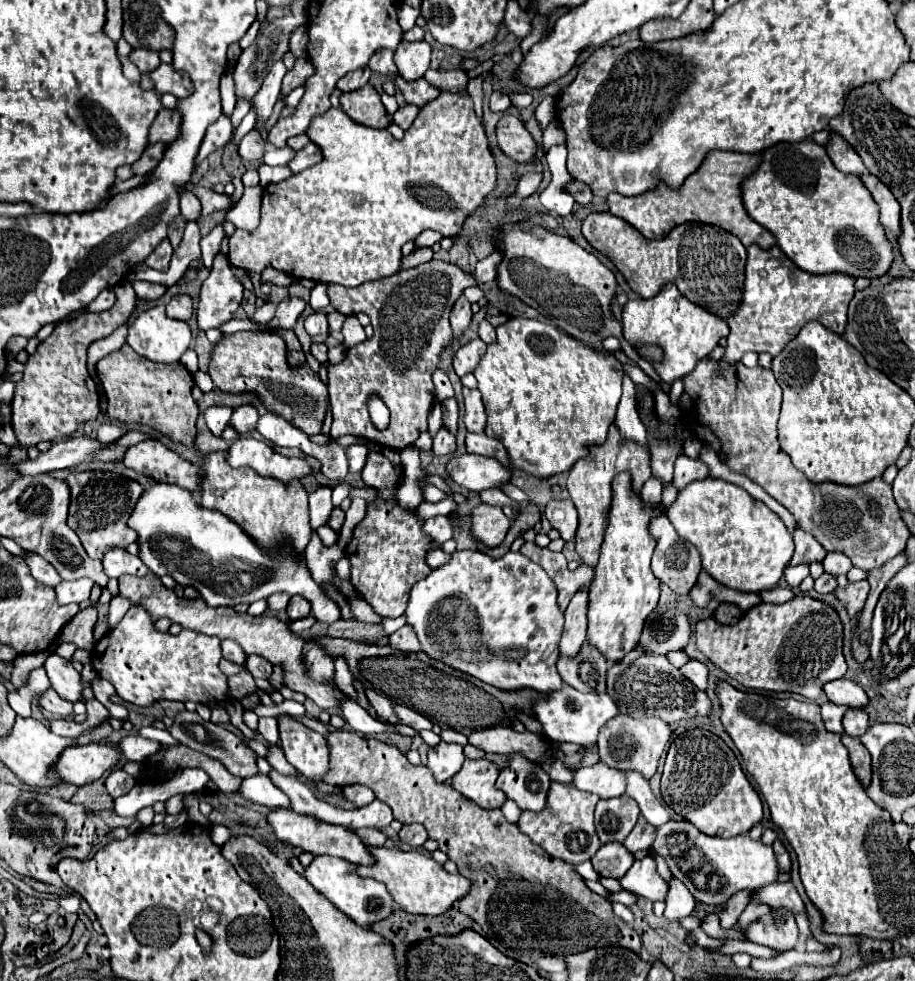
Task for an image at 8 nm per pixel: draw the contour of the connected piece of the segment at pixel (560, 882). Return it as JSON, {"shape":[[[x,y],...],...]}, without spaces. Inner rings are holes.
{"shape":[[[335,729],[327,733],[327,743],[331,745],[331,769],[325,781],[337,787],[355,783],[365,785],[375,793],[379,801],[387,803],[393,809],[393,815],[399,823],[423,825],[429,833],[429,839],[435,839],[439,843],[439,849],[457,863],[459,873],[471,881],[471,891],[459,901],[459,911],[473,917],[483,927],[483,933],[489,939],[495,939],[509,949],[523,951],[533,959],[545,955],[567,957],[579,951],[607,945],[625,947],[635,953],[641,951],[639,935],[633,931],[633,927],[625,925],[625,921],[621,921],[613,913],[613,905],[605,897],[593,893],[573,865],[563,863],[561,859],[555,859],[547,855],[547,851],[543,851],[541,847],[533,845],[531,839],[523,835],[515,823],[503,819],[503,813],[499,809],[481,809],[459,791],[455,791],[449,783],[435,781],[425,765],[411,765],[395,745],[381,743],[373,737],[359,737],[357,733],[345,729]],[[475,863],[497,865],[497,875],[501,881],[497,883],[495,879],[483,875]]]}

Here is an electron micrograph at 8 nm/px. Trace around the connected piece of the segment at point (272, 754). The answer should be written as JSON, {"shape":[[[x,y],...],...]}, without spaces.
{"shape":[[[271,745],[271,747],[269,747],[267,761],[271,763],[271,767],[273,767],[275,771],[281,771],[283,775],[297,775],[297,769],[295,769],[291,763],[287,763],[287,759],[285,759],[285,755],[283,755],[283,749],[281,749],[279,745]]]}

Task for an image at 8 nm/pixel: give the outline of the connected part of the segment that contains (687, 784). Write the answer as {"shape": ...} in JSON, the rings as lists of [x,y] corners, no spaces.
{"shape":[[[689,729],[683,735],[679,735],[665,757],[663,777],[661,777],[661,795],[663,801],[679,813],[683,819],[691,821],[701,833],[705,835],[717,835],[717,837],[735,837],[747,833],[753,825],[757,825],[763,819],[763,805],[757,795],[757,791],[747,781],[745,773],[741,771],[741,765],[733,751],[711,731],[705,729]]]}

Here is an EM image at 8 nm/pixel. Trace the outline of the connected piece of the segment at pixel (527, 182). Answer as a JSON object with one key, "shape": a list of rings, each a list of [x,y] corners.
{"shape":[[[528,173],[521,177],[517,189],[513,195],[507,199],[507,213],[521,204],[522,200],[535,193],[543,179],[542,173]]]}

